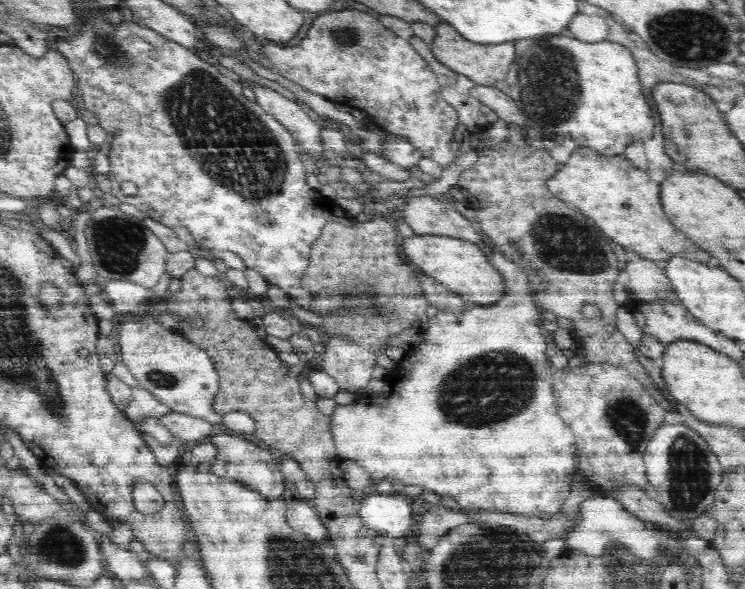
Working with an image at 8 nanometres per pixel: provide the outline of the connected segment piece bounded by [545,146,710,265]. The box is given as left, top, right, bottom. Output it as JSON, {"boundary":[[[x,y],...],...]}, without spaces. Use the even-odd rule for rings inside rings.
{"boundary":[[[579,146],[568,161],[545,181],[545,186],[554,196],[592,218],[609,242],[635,252],[641,259],[662,264],[680,254],[692,261],[704,260],[703,264],[708,265],[710,254],[700,250],[667,219],[661,204],[662,186],[650,180],[646,172],[638,170],[623,154],[602,156],[591,148]]]}

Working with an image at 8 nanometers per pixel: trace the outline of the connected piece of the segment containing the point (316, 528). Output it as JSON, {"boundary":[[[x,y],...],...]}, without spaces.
{"boundary":[[[299,498],[288,501],[287,522],[294,530],[304,533],[311,541],[318,544],[326,542],[327,527],[312,502]]]}

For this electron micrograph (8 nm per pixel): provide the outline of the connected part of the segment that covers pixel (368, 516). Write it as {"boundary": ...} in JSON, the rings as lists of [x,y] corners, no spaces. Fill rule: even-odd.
{"boundary":[[[399,493],[366,494],[360,503],[360,519],[388,540],[412,533],[417,523],[411,500]]]}

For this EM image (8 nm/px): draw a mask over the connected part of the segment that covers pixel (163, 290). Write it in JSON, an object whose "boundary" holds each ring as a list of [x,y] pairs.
{"boundary":[[[165,272],[158,284],[151,290],[128,280],[108,280],[103,293],[118,314],[127,315],[128,312],[138,309],[141,303],[147,299],[165,300],[170,294],[169,285],[171,280],[171,275]]]}

